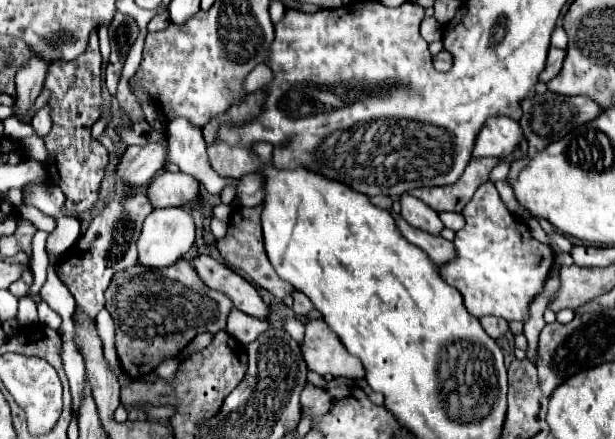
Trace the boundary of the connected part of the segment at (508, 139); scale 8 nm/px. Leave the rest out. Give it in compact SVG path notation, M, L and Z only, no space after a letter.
M489 117L477 133L473 145L473 159L481 157L509 157L521 141L521 127L509 117Z

